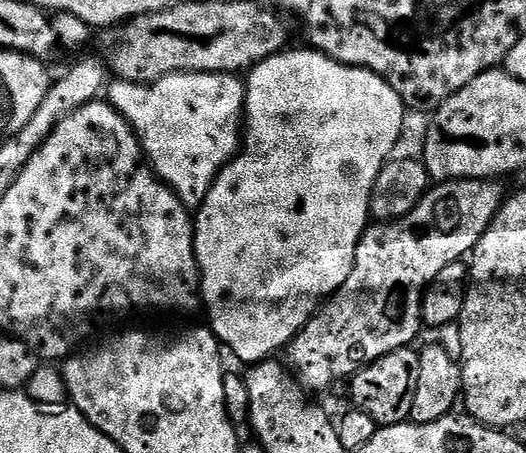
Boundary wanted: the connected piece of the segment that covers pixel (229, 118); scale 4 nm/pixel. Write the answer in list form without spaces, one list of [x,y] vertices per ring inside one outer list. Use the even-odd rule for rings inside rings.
[[[172,73],[148,85],[114,80],[108,86],[107,99],[136,131],[153,172],[176,191],[189,210],[196,211],[221,170],[239,152],[245,87],[246,82],[231,73]]]

